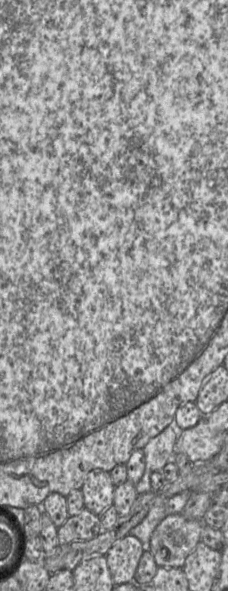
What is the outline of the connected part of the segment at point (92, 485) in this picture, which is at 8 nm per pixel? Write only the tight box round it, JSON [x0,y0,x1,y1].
[81,469,114,515]

